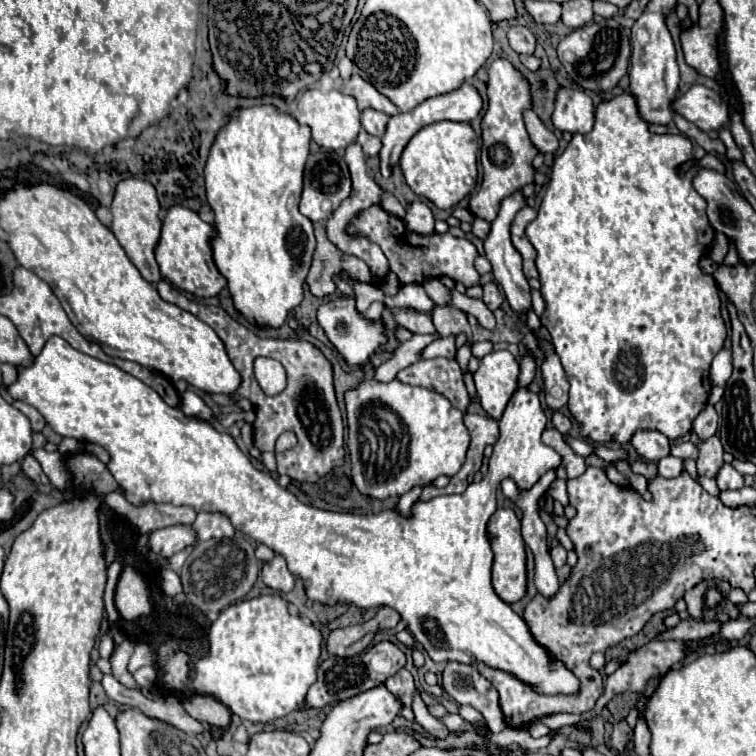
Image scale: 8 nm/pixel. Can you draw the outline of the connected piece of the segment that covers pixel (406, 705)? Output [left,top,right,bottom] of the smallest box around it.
[385,668,415,721]

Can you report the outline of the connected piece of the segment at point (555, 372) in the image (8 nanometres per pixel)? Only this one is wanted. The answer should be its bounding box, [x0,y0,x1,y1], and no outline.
[539,340,569,410]

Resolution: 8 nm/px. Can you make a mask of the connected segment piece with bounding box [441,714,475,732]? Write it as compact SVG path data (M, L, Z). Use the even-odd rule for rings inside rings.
M447 714L447 716L443 716L443 718L441 718L441 722L443 722L451 732L453 732L453 730L457 730L457 728L459 728L459 730L463 728L463 730L469 730L469 732L473 732L473 730L475 730L471 724L463 722L463 718L461 718L459 714Z

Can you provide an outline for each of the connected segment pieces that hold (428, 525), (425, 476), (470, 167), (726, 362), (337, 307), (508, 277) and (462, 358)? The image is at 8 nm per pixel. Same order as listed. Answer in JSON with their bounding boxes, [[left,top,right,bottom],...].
[[7,336,579,694],[345,378,469,498],[401,122,479,208],[711,348,733,386],[317,296,387,366],[485,190,531,312],[455,344,472,372]]

